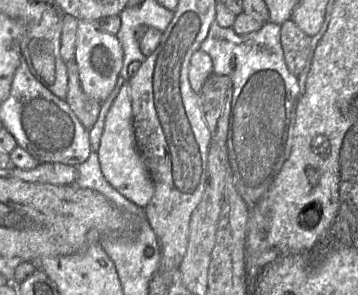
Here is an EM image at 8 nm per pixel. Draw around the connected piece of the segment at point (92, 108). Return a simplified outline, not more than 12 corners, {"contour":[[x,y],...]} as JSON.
{"contour":[[75,60],[67,63],[65,101],[90,130],[102,103],[82,89]]}

